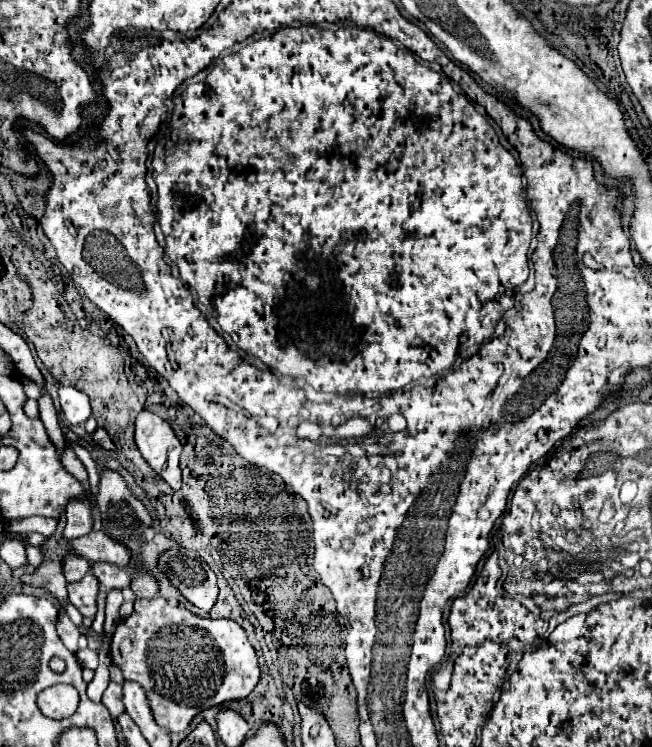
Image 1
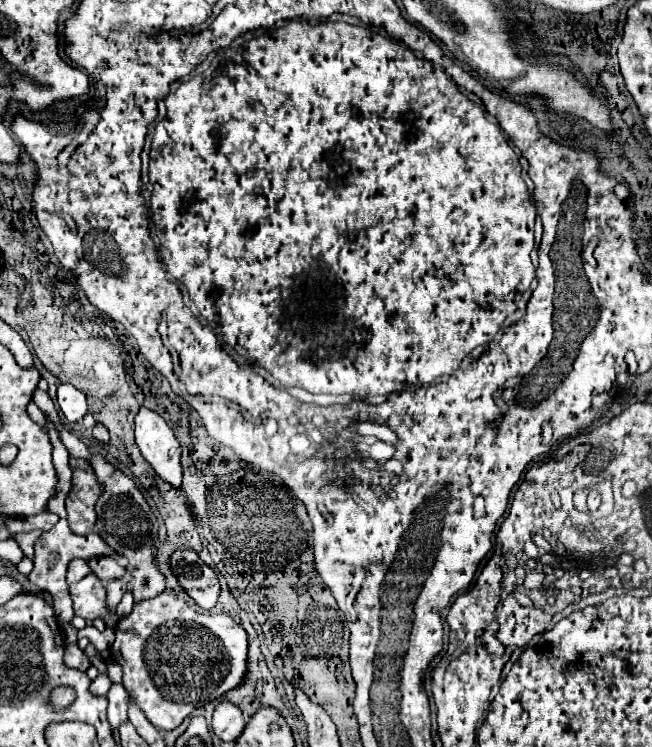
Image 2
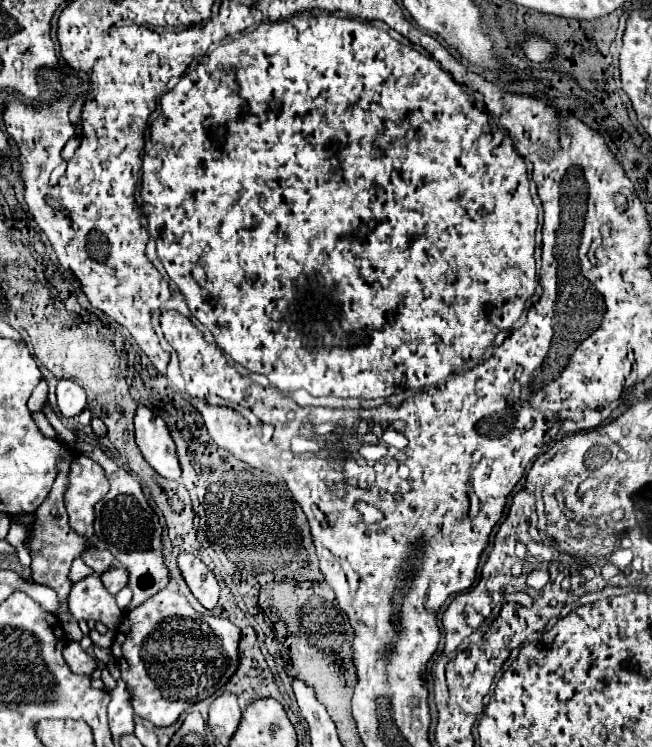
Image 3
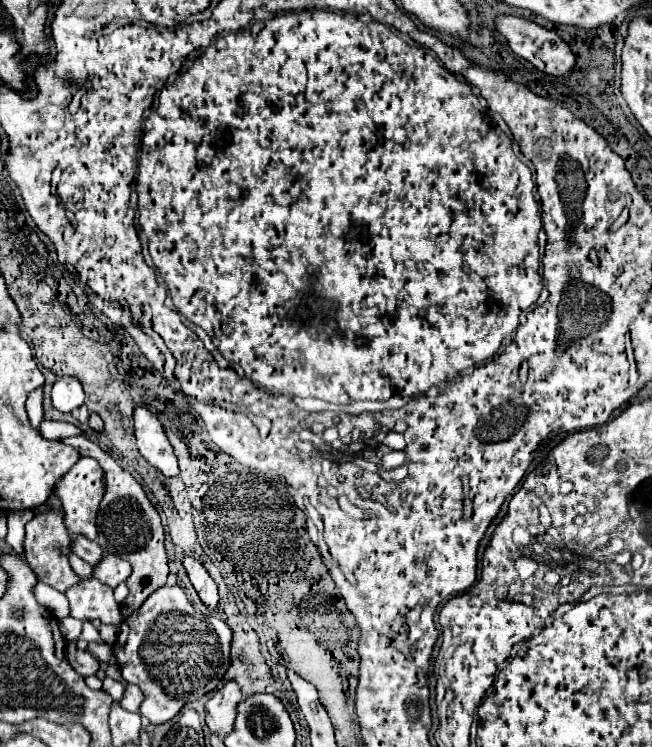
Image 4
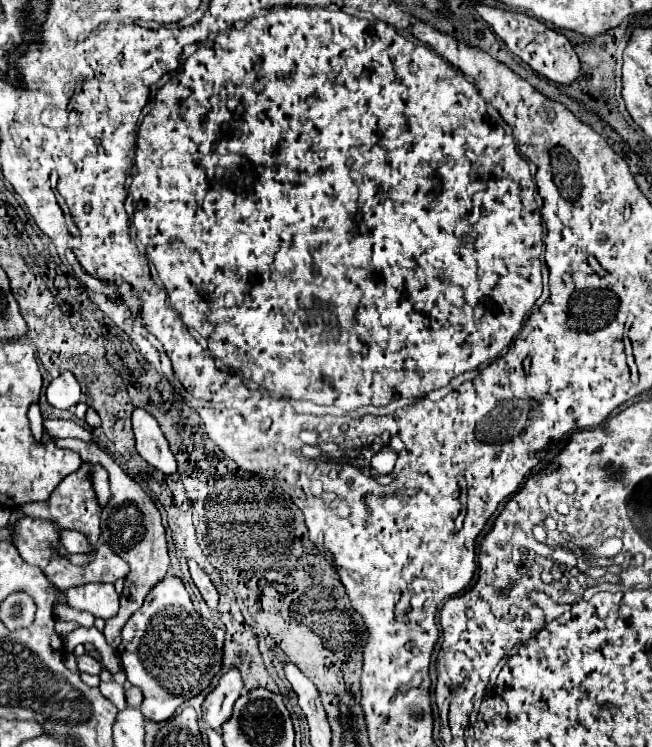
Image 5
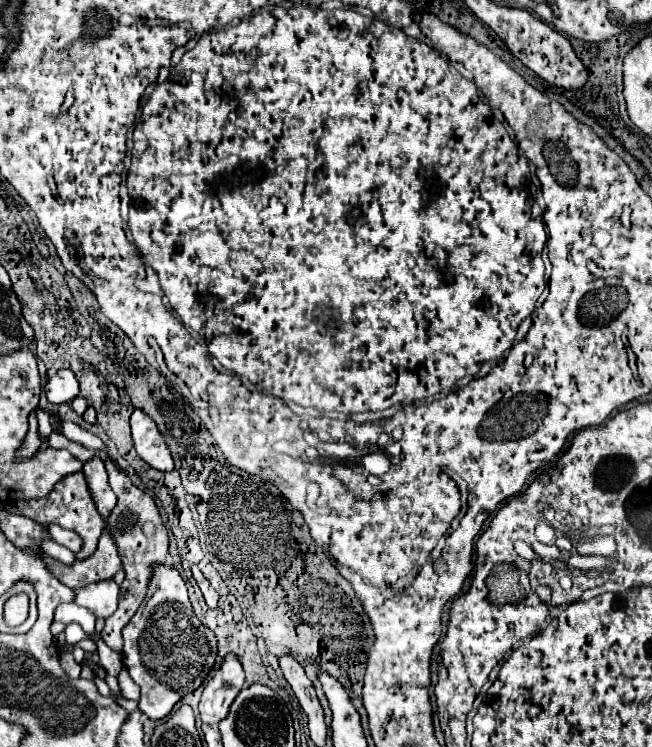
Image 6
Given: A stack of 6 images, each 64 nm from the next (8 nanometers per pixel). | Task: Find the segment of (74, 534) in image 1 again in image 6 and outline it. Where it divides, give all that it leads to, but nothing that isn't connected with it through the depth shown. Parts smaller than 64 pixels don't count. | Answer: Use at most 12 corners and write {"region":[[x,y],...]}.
{"region":[[82,472],[54,486],[48,498],[6,504],[40,524],[78,532],[94,554],[104,528]]}

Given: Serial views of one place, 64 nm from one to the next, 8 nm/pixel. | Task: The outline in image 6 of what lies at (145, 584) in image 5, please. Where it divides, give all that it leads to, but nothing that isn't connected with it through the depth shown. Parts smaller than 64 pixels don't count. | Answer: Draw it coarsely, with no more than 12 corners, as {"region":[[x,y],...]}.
{"region":[[50,434],[48,446],[88,462],[100,456],[118,496],[104,522],[126,578],[102,630],[112,650],[166,562],[158,506],[102,450]]}

